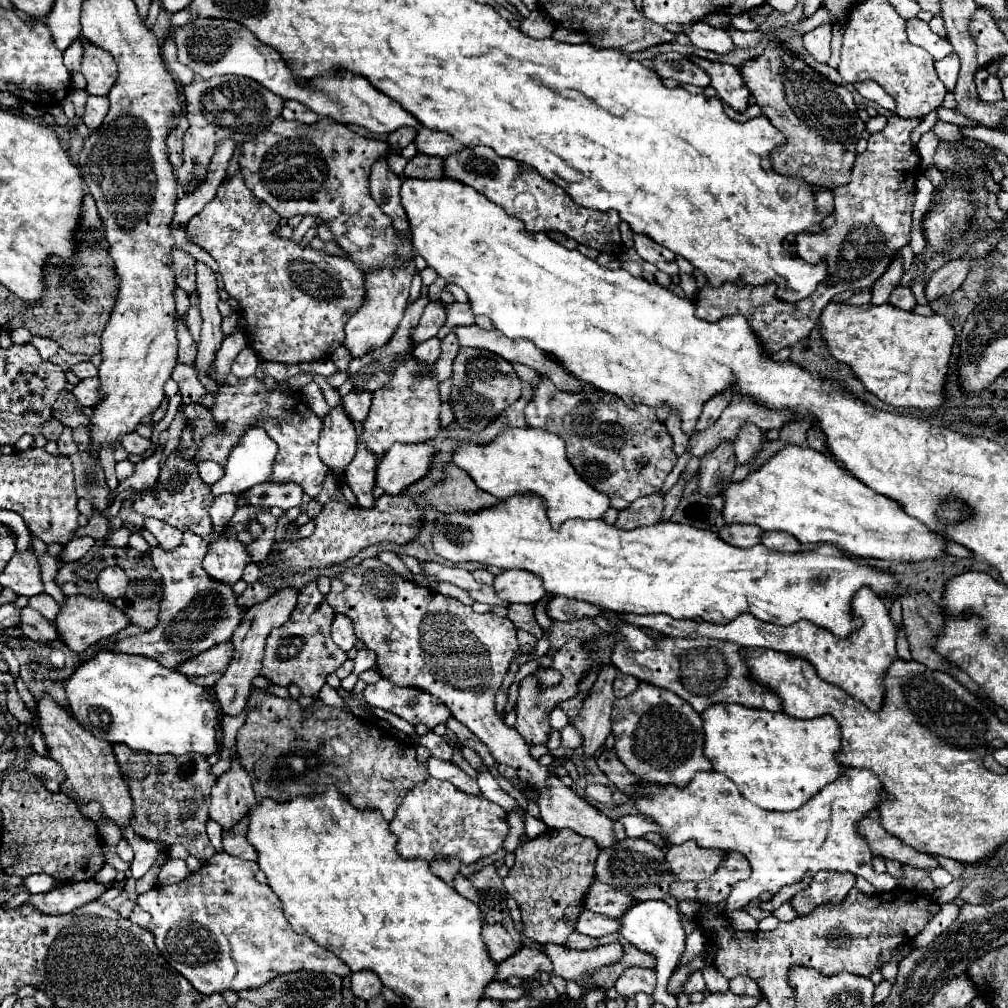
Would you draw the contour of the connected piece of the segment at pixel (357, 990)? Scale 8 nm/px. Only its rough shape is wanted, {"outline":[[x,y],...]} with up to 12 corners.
{"outline":[[371,970],[351,976],[351,992],[361,1000],[375,998],[383,984]]}

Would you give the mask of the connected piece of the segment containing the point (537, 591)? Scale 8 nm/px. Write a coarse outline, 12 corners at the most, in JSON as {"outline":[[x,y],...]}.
{"outline":[[505,570],[495,590],[509,604],[537,604],[543,580],[525,570]]}

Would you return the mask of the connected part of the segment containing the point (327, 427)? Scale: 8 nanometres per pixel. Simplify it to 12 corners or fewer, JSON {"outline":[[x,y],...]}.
{"outline":[[337,406],[323,418],[319,458],[337,478],[357,452],[353,422]]}

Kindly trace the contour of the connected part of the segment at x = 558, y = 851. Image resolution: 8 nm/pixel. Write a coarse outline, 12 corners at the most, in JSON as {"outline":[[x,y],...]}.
{"outline":[[545,830],[503,880],[523,934],[565,944],[599,848]]}

